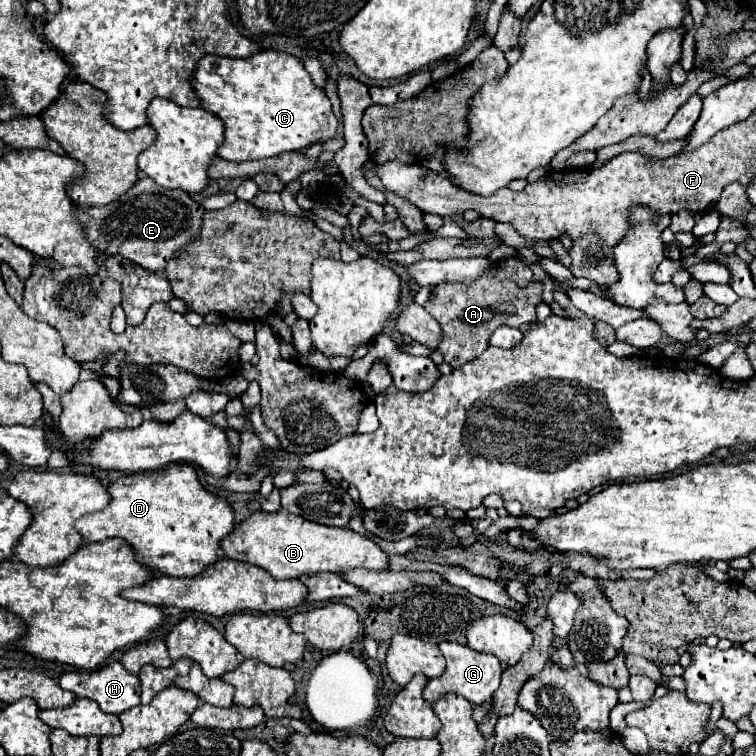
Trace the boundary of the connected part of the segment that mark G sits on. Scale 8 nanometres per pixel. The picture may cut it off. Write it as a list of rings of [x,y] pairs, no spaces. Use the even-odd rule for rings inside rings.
[[[443,642],[443,644],[439,644],[439,650],[447,660],[447,668],[439,678],[429,680],[429,684],[427,684],[425,692],[423,692],[423,696],[429,702],[437,702],[439,698],[443,698],[449,692],[461,694],[473,704],[485,704],[485,702],[489,702],[493,698],[493,692],[499,688],[501,674],[503,674],[503,666],[501,666],[499,658],[495,658],[491,654],[477,652],[477,650],[473,650],[473,648],[465,646],[465,644],[457,644],[457,642]]]

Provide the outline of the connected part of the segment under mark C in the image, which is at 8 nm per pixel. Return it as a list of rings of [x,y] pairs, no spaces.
[[[261,50],[249,58],[221,58],[207,54],[197,62],[197,72],[191,82],[201,98],[201,106],[225,122],[225,140],[217,150],[225,160],[247,162],[271,158],[283,152],[301,152],[317,142],[335,138],[337,118],[331,112],[331,102],[325,96],[325,90],[315,86],[311,74],[303,68],[303,62],[291,54],[275,50]]]

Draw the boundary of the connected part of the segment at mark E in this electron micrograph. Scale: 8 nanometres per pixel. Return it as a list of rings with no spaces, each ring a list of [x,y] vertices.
[[[141,178],[129,194],[109,206],[81,206],[77,210],[89,242],[105,254],[121,254],[145,270],[165,270],[175,252],[195,242],[201,232],[205,208],[183,190],[167,190],[151,178]]]

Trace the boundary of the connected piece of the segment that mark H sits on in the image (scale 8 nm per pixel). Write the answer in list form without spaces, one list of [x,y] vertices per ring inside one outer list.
[[[111,662],[97,670],[75,670],[67,672],[59,678],[59,686],[63,690],[73,692],[79,698],[89,698],[99,704],[99,708],[107,714],[121,714],[137,704],[141,704],[141,682],[135,674],[127,672],[121,662]]]

